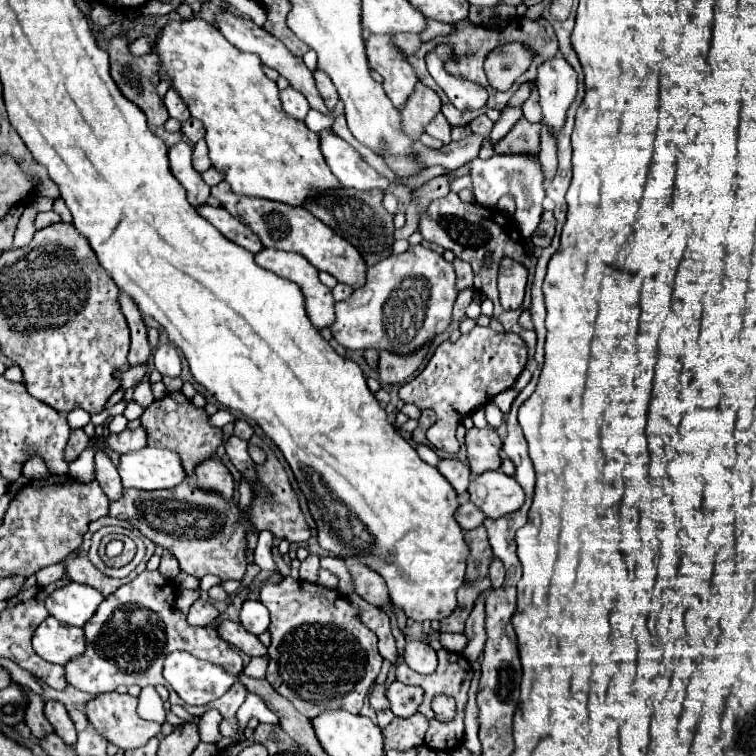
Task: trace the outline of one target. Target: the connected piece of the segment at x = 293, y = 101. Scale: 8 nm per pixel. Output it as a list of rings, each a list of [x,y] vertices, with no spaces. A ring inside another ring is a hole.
[[[287,87],[285,91],[281,91],[281,105],[283,105],[283,111],[297,121],[305,121],[307,111],[311,109],[305,95],[295,91],[293,87]]]

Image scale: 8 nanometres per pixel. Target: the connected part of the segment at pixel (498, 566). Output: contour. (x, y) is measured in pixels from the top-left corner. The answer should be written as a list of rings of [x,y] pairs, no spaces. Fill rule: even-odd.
[[[493,557],[491,565],[489,565],[489,579],[493,583],[493,587],[501,587],[503,585],[503,579],[505,579],[505,567],[503,567],[503,561]]]

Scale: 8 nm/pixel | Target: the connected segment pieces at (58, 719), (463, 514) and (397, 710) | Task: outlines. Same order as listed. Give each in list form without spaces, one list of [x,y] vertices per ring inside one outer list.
[[[47,701],[45,703],[45,717],[49,719],[49,723],[53,725],[55,733],[67,743],[67,745],[75,745],[77,735],[75,735],[75,725],[67,715],[67,709],[63,703],[59,701]]]
[[[465,501],[465,503],[461,503],[461,507],[457,509],[455,519],[457,519],[457,523],[459,523],[465,531],[471,531],[471,529],[479,527],[479,525],[485,521],[485,515],[483,515],[471,501]]]
[[[393,681],[387,689],[387,699],[391,703],[391,711],[397,717],[411,717],[423,703],[423,689]]]

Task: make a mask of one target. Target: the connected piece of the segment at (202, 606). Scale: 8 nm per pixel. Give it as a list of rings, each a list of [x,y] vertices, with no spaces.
[[[195,601],[189,609],[189,615],[187,615],[189,625],[199,625],[199,627],[211,625],[217,617],[219,617],[219,611],[207,601]]]

